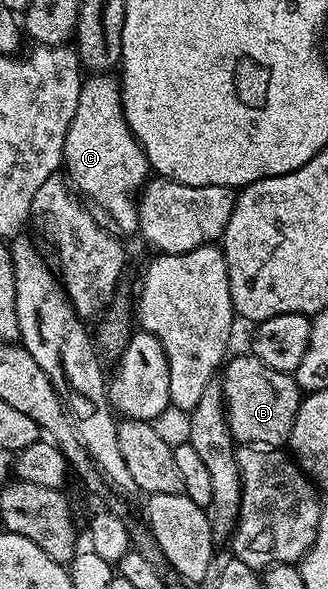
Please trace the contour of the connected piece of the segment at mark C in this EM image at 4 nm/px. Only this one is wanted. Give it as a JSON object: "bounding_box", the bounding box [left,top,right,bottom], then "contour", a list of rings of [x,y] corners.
{"bounding_box":[62,73,152,236],"contour":[[[94,73],[83,78],[76,113],[72,113],[72,121],[68,125],[68,133],[64,137],[62,161],[65,178],[83,200],[89,201],[99,212],[101,212],[100,210],[107,211],[111,221],[119,227],[117,230],[123,236],[135,234],[138,231],[136,196],[147,182],[152,168],[146,159],[144,149],[138,143],[138,138],[130,132],[130,126],[122,112],[122,89],[119,80],[113,74]]]}

